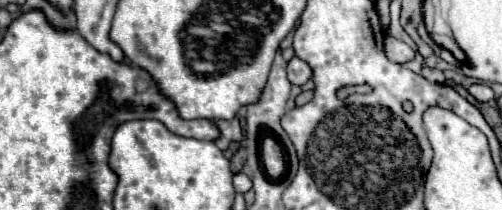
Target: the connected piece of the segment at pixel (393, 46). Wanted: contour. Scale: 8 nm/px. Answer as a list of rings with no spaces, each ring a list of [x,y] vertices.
[[[392,36],[384,38],[384,52],[392,62],[410,62],[416,56],[416,52],[408,44],[404,44],[402,40],[396,40]]]

